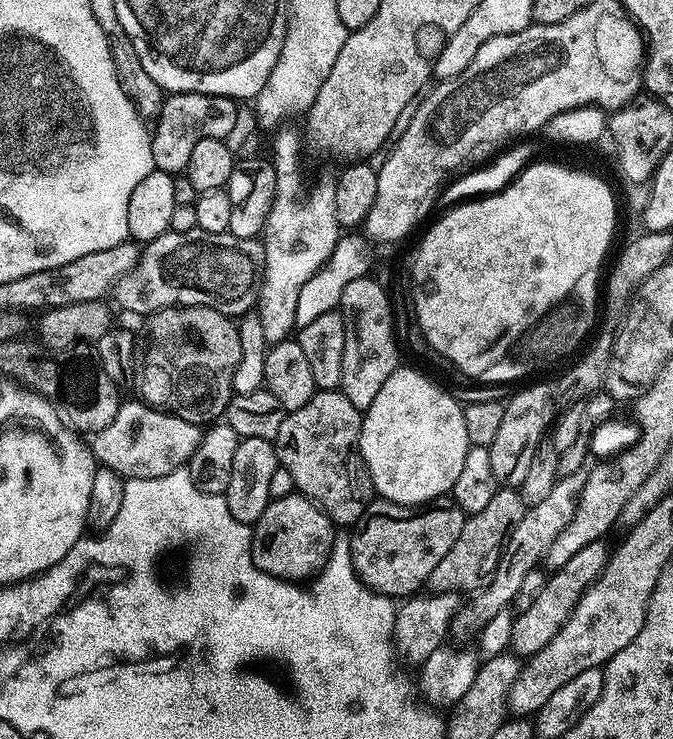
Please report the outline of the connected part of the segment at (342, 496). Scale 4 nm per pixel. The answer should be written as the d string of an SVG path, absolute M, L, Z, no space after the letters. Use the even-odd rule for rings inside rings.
M318 390L312 395L310 402L306 402L306 406L285 415L274 441L279 467L285 468L292 475L296 492L307 496L313 504L319 506L336 526L355 525L374 499L372 479L360 453L361 419L362 414L350 403L350 398L346 398L338 390Z

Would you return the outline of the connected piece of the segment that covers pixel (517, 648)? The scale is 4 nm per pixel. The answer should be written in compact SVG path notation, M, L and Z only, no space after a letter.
M595 540L590 542L590 546L582 546L582 550L578 550L578 554L570 558L570 562L566 562L566 566L555 569L545 579L542 594L538 594L538 598L534 598L526 610L515 613L510 648L517 657L533 656L538 650L542 650L542 646L546 646L546 642L550 642L550 638L554 638L554 634L558 634L558 630L562 630L570 614L574 614L574 608L578 606L584 592L592 587L608 565L610 548L608 550L606 545L604 540Z

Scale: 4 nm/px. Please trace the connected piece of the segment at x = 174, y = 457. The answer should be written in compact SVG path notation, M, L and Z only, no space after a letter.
M121 403L118 414L114 414L114 422L91 437L90 451L97 465L124 480L162 478L175 468L184 468L200 441L201 425L186 422L169 412L159 412L149 404L135 403Z

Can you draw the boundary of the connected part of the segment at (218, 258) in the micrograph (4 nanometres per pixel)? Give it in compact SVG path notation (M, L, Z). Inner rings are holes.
M198 227L189 232L169 230L143 245L140 260L134 270L116 284L114 297L126 311L133 312L139 318L147 318L159 308L174 308L185 304L213 308L227 316L239 318L255 309L260 283L264 281L265 266L264 245L259 239L238 238L229 231L210 234Z

